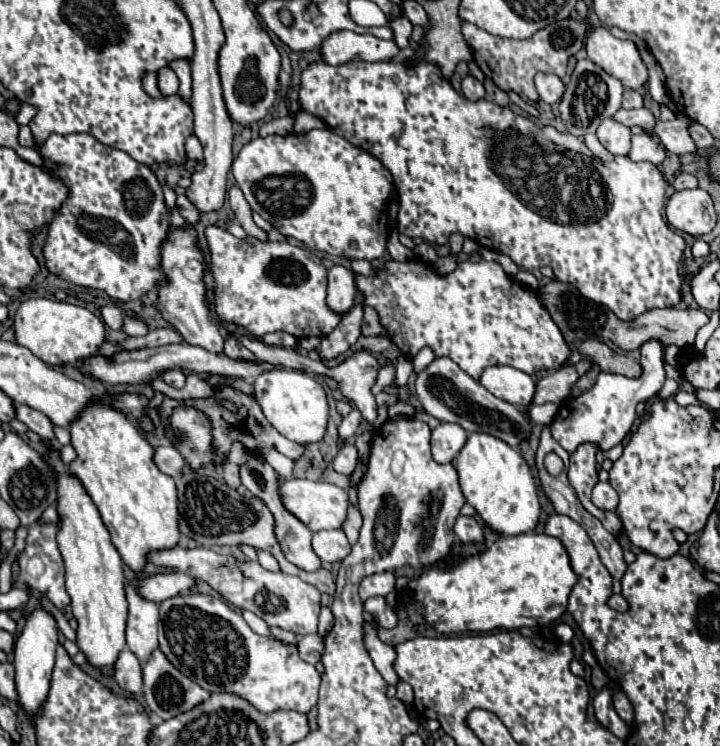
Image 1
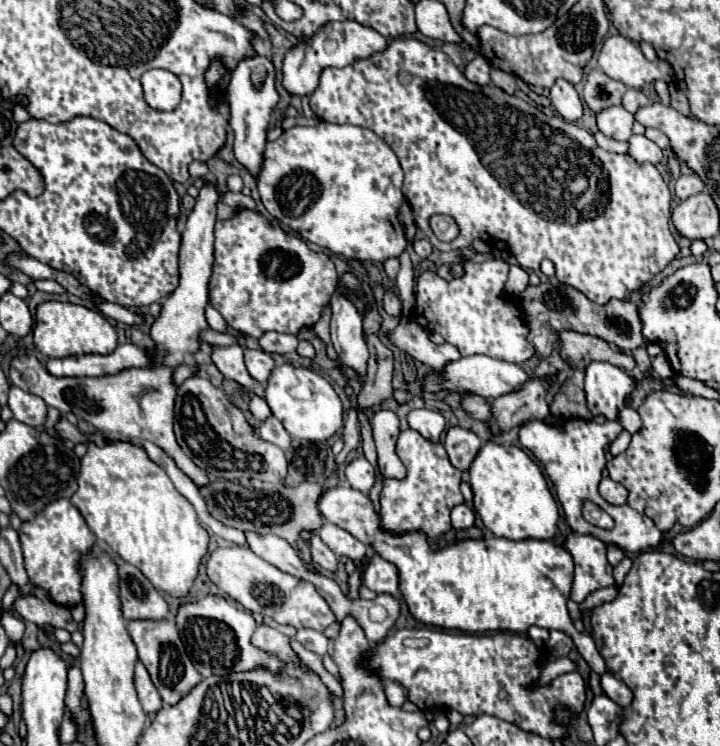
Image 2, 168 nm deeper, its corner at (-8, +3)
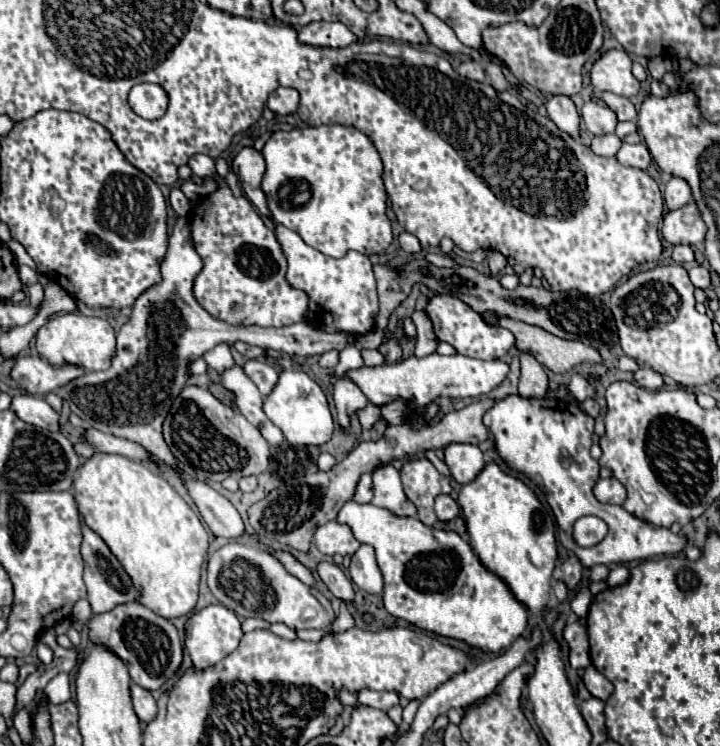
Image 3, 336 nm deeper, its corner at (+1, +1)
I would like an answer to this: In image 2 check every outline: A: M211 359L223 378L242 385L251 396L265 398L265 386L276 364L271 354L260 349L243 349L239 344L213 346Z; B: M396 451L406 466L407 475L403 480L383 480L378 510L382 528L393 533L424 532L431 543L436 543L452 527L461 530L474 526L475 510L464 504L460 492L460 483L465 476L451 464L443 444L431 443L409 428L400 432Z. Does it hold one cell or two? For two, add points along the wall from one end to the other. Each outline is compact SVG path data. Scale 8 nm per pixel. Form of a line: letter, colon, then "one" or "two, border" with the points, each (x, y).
A: two, border (243, 349), (245, 367), (249, 374), (264, 386)
B: two, border (463, 503), (457, 504), (449, 512), (452, 526)

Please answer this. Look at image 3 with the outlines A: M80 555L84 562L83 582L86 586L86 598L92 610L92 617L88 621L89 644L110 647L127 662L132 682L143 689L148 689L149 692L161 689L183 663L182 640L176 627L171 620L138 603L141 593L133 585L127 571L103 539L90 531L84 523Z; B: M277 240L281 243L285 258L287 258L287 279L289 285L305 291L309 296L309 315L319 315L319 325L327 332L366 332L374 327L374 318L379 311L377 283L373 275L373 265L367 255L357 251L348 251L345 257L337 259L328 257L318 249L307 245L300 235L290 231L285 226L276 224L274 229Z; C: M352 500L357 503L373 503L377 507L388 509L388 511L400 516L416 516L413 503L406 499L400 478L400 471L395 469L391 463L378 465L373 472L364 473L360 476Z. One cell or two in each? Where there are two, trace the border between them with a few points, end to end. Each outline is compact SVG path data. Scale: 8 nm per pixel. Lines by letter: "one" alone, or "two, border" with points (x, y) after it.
A: two, border (137, 602), (126, 602), (104, 613), (92, 616)
B: one
C: two, border (370, 474), (373, 491), (370, 502)

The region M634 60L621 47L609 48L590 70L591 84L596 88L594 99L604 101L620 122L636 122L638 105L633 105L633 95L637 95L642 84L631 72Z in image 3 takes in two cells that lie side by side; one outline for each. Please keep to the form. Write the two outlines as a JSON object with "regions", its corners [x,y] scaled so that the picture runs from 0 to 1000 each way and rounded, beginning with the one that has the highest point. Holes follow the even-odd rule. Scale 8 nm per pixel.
{"regions":[[[[863,63],[846,64],[822,86],[821,113],[831,122],[847,122],[854,127],[882,133],[879,127],[885,127],[892,113],[876,97],[881,80]]],[[[831,122],[825,123],[825,133],[836,134],[842,142],[853,149],[857,154],[857,161],[861,164],[882,162],[885,157],[885,138],[879,141],[879,133],[872,130],[864,130],[864,127],[854,127],[847,122]]]]}

